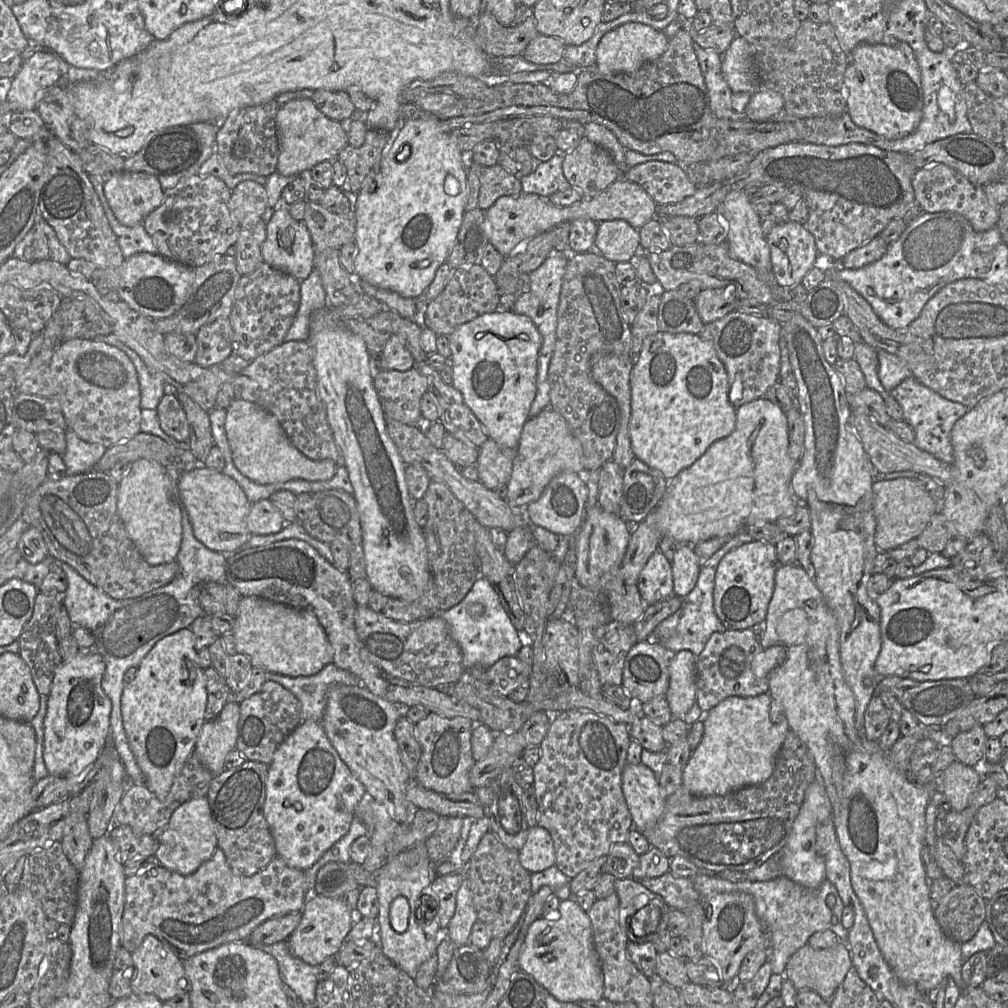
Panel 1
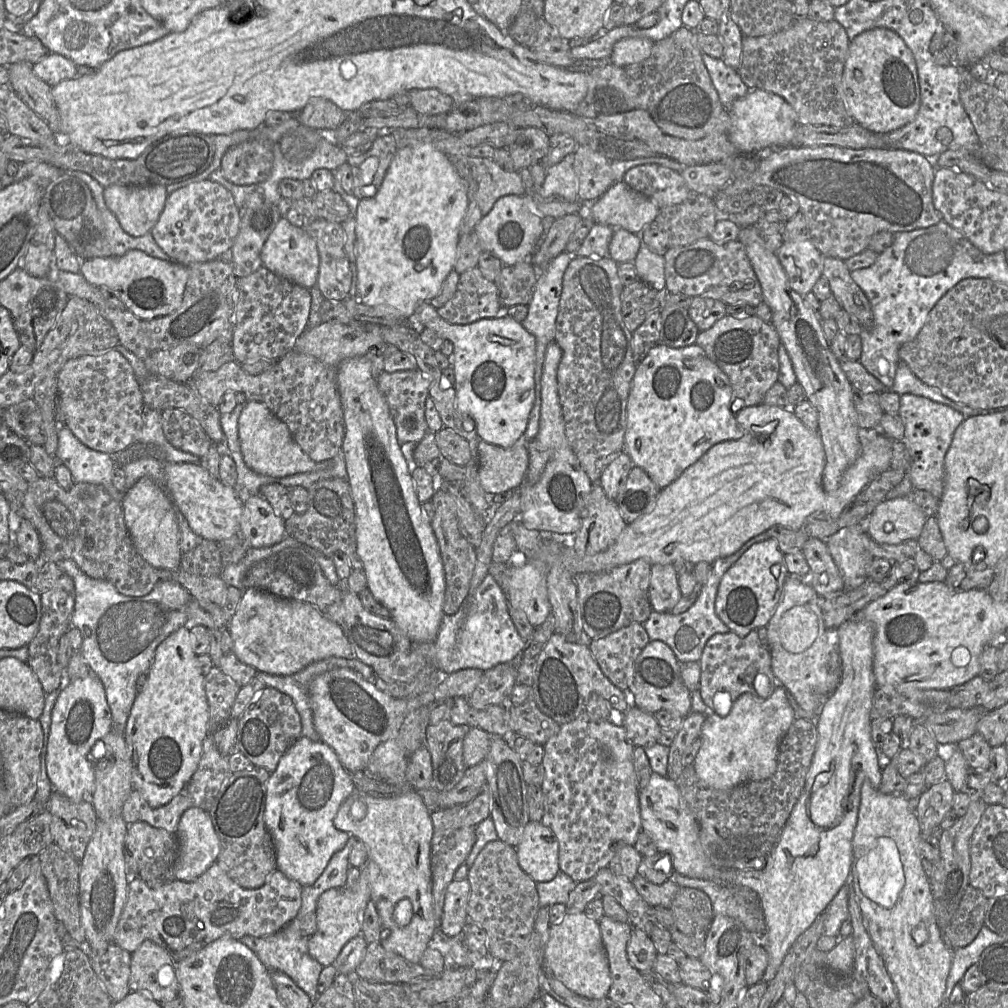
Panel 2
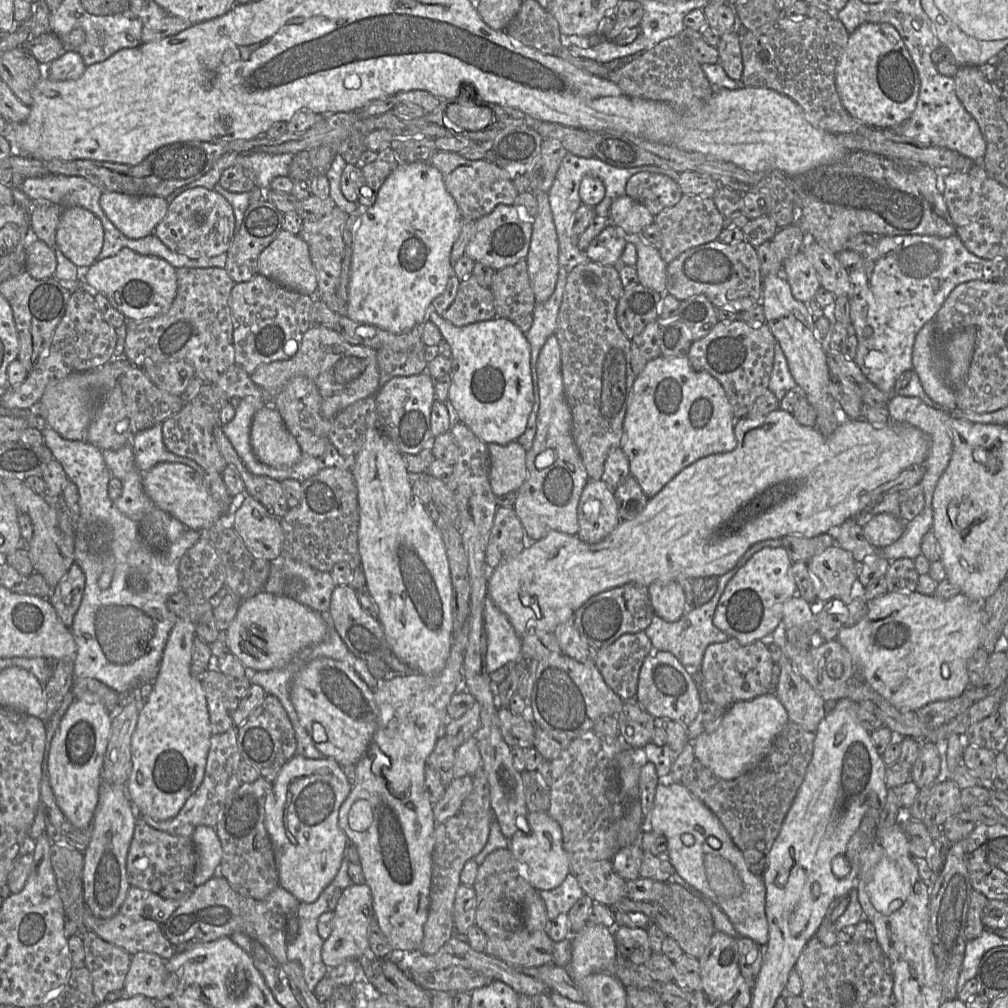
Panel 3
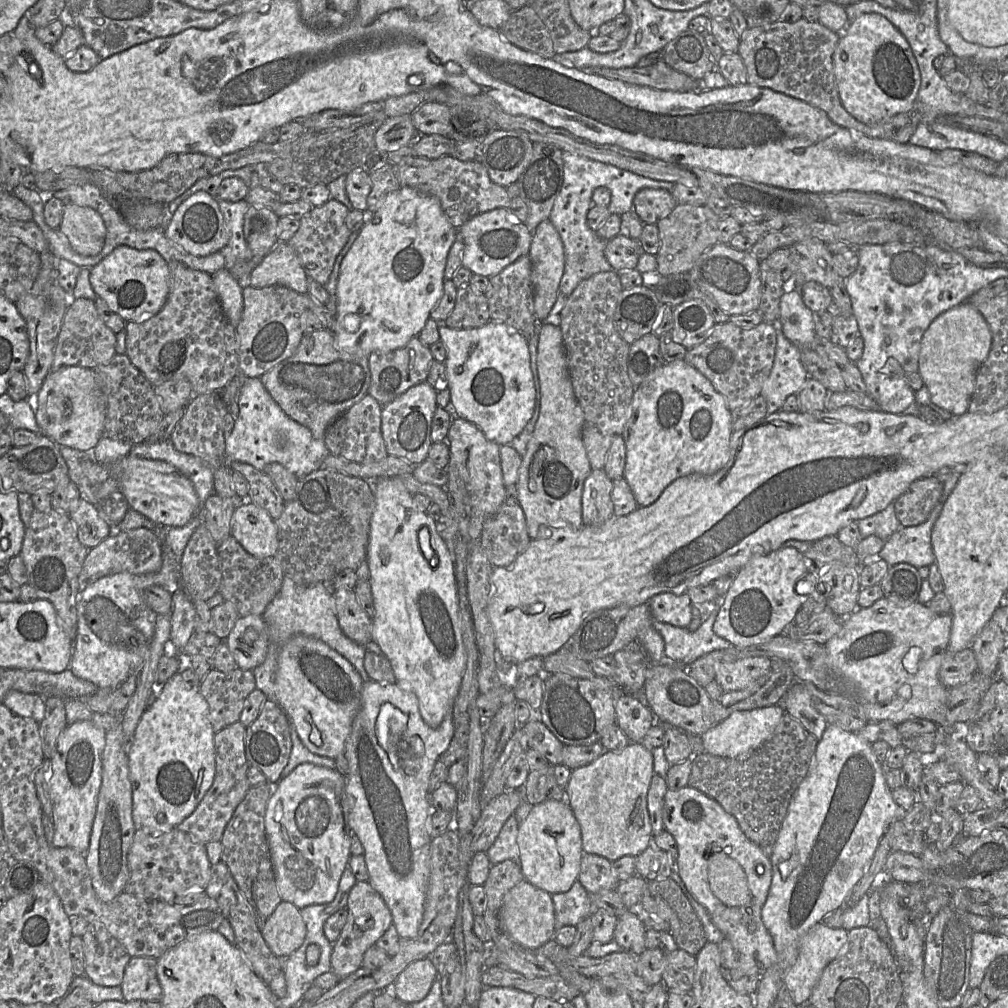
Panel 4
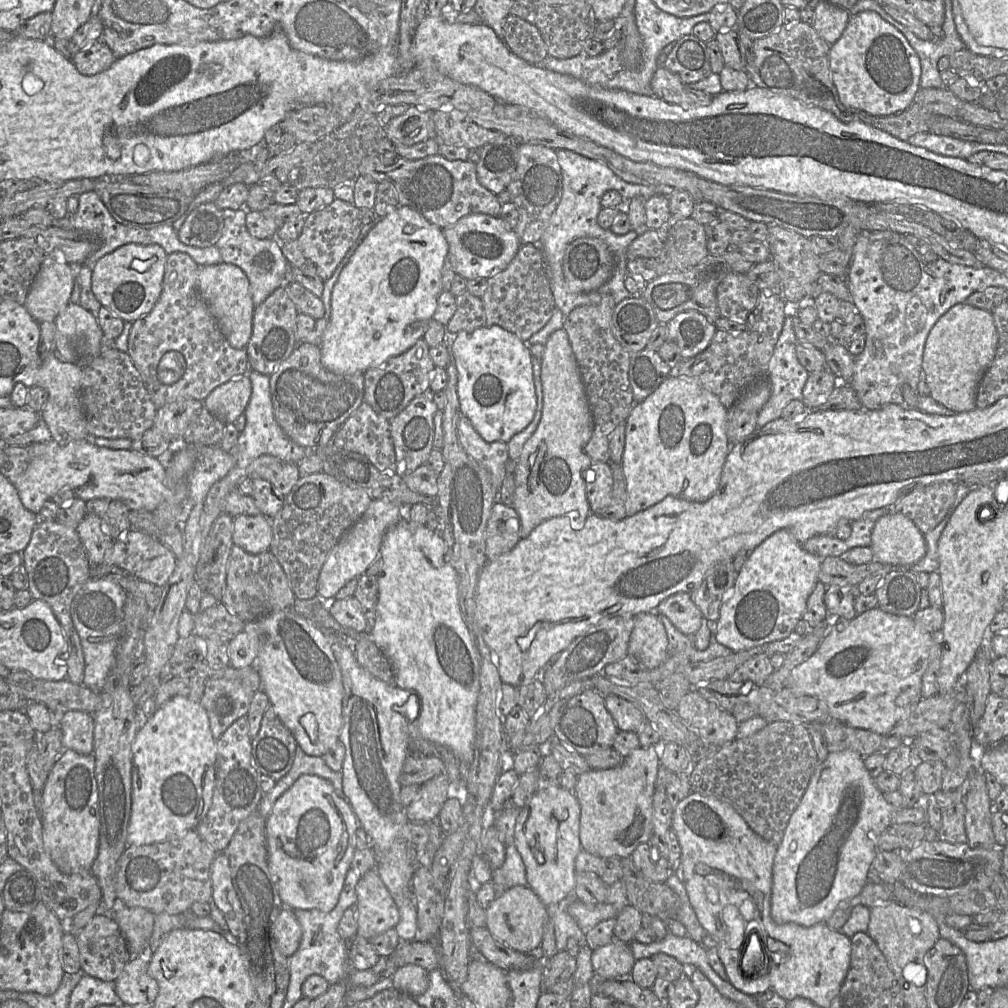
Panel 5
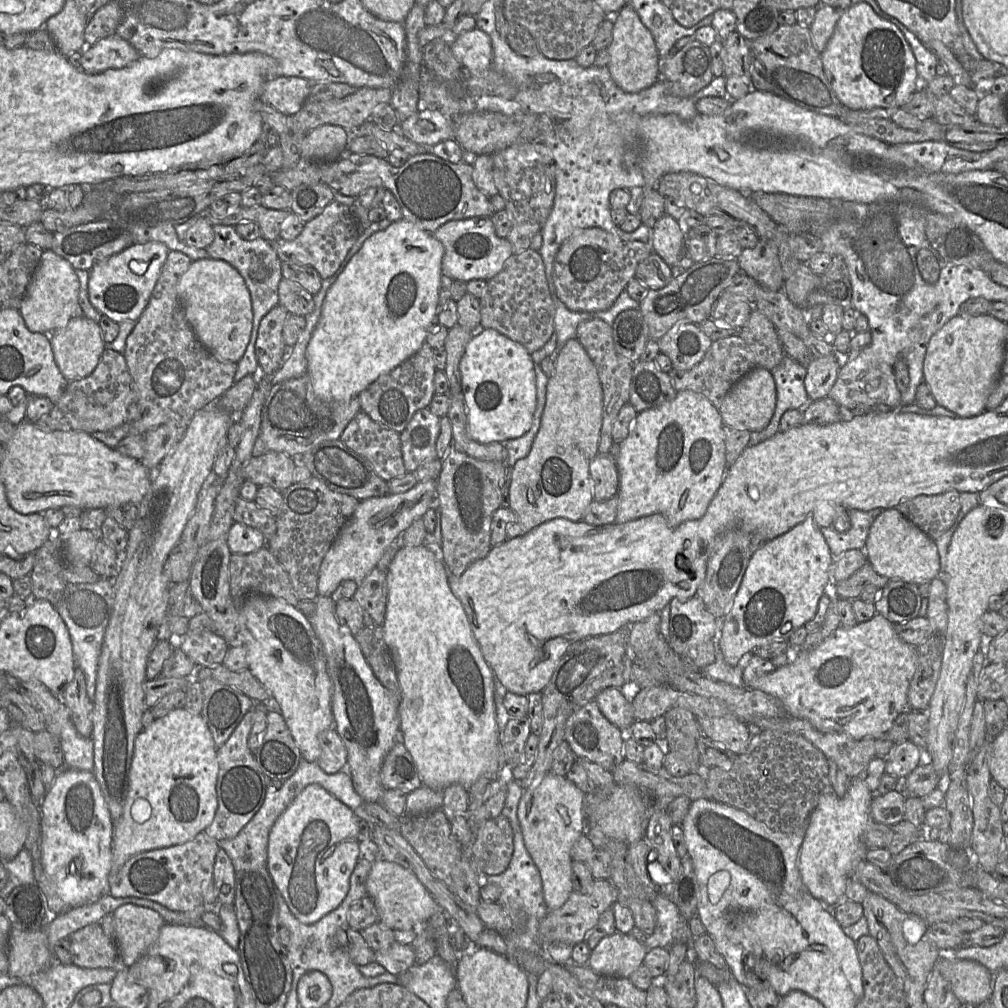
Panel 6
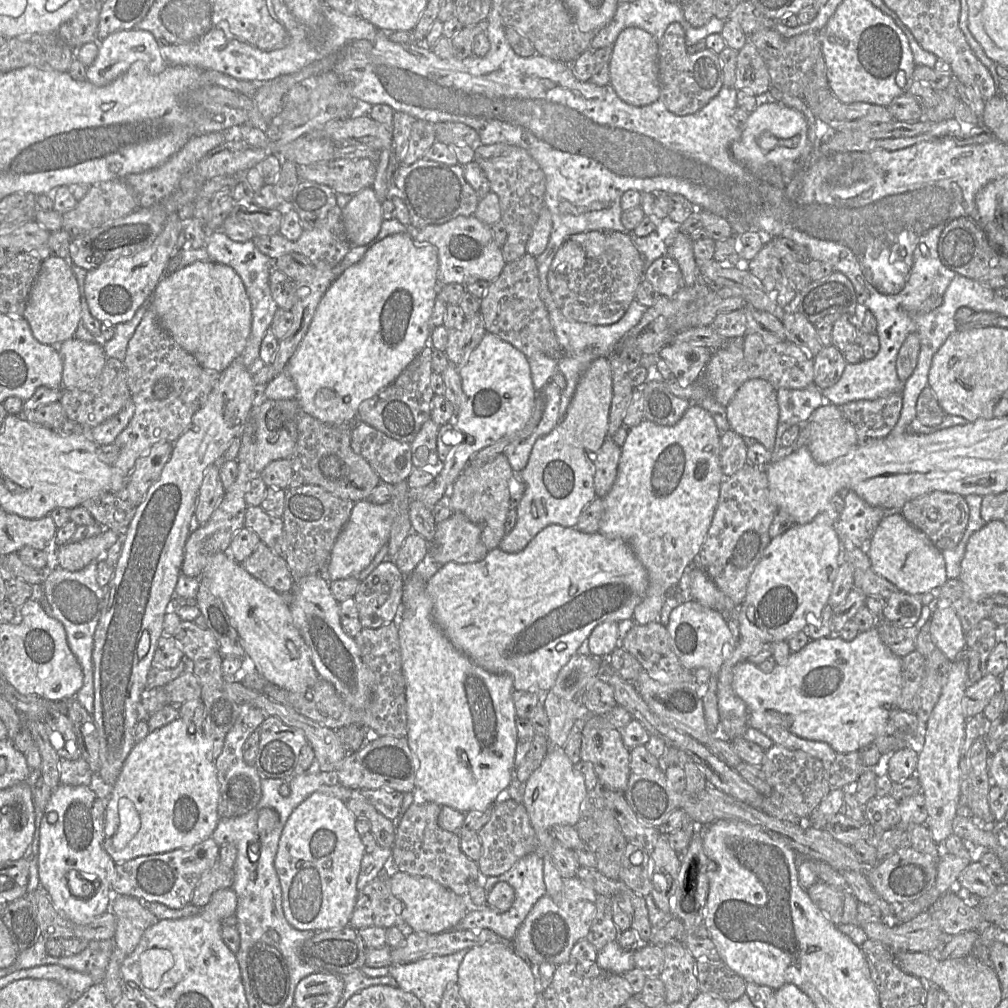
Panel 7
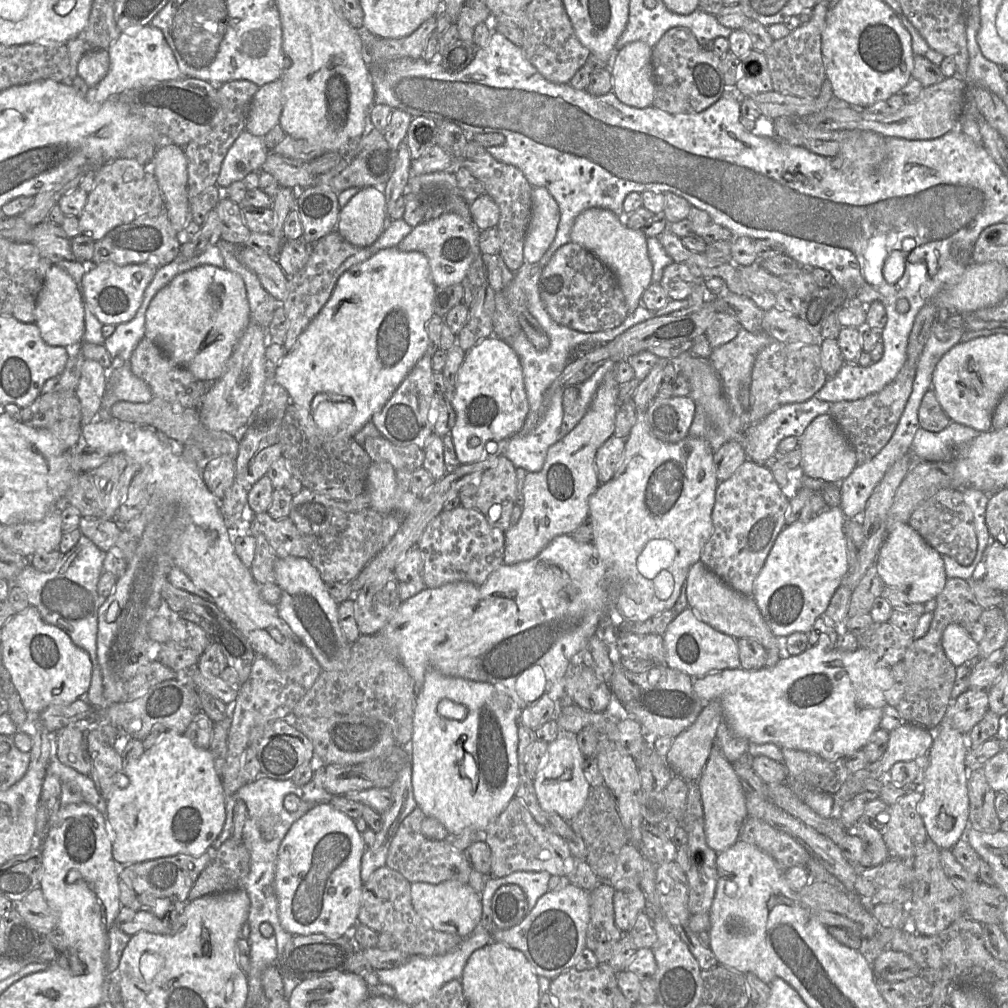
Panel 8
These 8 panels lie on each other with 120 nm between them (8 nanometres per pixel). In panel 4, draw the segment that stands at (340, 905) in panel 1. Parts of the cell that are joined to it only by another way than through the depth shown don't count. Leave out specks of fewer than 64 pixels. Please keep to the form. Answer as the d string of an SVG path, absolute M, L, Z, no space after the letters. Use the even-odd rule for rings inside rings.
M357 881L348 896L347 921L341 930L339 938L333 943L331 953L332 972L341 980L361 967L363 955L368 948L374 946L377 940L392 925L392 915L381 895L368 881Z

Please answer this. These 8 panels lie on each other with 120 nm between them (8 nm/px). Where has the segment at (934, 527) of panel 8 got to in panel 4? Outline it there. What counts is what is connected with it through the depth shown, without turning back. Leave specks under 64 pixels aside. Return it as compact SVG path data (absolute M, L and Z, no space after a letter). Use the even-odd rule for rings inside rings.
M928 476L913 482L895 501L895 512L902 527L925 522L943 493L944 482Z

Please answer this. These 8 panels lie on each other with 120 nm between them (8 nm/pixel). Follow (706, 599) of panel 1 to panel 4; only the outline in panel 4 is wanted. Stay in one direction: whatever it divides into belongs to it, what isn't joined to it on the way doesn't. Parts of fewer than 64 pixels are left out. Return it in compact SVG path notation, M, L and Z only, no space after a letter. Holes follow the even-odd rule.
M725 595L717 597L710 616L692 632L671 624L654 620L653 627L661 634L665 643L665 660L689 666L698 658L716 650L735 647L731 642L719 637L713 630L713 624L724 602Z

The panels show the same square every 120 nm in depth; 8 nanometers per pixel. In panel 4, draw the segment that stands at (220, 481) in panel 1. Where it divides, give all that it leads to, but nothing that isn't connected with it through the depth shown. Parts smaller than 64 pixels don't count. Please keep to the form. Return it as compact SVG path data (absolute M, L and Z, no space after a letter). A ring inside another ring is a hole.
M126 455L119 464L122 478L119 491L131 509L148 518L153 524L164 527L181 527L192 520L200 503L192 482L174 466L159 460Z

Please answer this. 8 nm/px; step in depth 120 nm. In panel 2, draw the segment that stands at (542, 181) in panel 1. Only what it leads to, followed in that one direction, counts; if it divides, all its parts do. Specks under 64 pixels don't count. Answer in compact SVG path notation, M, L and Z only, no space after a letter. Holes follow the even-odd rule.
M570 153L565 156L559 163L547 167L546 177L542 186L537 190L527 191L534 192L539 196L546 198L551 195L559 195L566 201L575 201L578 199L578 178L573 169L574 154Z

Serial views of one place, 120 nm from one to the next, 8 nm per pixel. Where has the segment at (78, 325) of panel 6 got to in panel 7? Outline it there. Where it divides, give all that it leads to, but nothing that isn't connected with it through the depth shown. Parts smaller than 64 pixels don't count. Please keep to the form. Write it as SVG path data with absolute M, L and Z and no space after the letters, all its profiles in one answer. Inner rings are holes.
M75 337L57 346L63 363L62 387L86 389L101 374L106 355L104 346Z

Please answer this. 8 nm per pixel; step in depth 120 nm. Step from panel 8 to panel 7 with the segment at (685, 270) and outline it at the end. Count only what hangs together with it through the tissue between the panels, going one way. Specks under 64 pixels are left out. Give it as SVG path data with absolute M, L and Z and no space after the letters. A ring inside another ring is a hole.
M669 256L660 257L651 263L644 271L643 280L665 297L673 296L685 286L678 264Z

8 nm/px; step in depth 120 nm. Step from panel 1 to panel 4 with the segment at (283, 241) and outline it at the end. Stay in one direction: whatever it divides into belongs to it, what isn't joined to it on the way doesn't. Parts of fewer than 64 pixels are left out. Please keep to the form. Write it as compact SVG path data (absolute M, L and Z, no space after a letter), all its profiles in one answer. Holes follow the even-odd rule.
M278 242L252 271L249 285L255 288L285 286L308 293L308 277L296 252L287 242Z

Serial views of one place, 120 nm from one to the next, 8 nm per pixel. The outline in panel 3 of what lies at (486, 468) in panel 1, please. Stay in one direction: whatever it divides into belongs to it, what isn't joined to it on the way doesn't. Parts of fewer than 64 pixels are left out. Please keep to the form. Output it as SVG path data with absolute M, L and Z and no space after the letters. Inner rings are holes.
M518 441L506 445L488 444L491 466L490 485L498 497L518 491L526 479L527 451Z

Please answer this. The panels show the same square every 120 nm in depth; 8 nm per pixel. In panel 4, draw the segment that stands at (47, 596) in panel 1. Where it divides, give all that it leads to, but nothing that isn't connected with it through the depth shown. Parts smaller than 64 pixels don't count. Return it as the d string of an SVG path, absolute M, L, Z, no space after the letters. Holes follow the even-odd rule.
M139 527L114 532L98 546L89 549L82 570L78 576L79 592L88 585L110 574L128 572L131 574L155 573L162 566L162 546L154 529Z

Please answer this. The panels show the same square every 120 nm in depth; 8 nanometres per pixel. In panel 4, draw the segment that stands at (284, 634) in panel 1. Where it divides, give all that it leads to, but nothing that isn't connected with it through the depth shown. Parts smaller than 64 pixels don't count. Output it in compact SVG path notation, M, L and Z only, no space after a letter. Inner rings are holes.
M262 615L239 617L224 640L237 667L253 670L266 658L269 635Z

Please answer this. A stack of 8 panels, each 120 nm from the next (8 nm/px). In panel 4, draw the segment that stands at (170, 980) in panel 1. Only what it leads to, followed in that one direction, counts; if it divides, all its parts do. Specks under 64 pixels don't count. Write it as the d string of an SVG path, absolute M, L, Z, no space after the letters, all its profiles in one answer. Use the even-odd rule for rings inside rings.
M131 957L120 985L125 1001L160 1001L162 989L156 974L157 960L151 957Z

